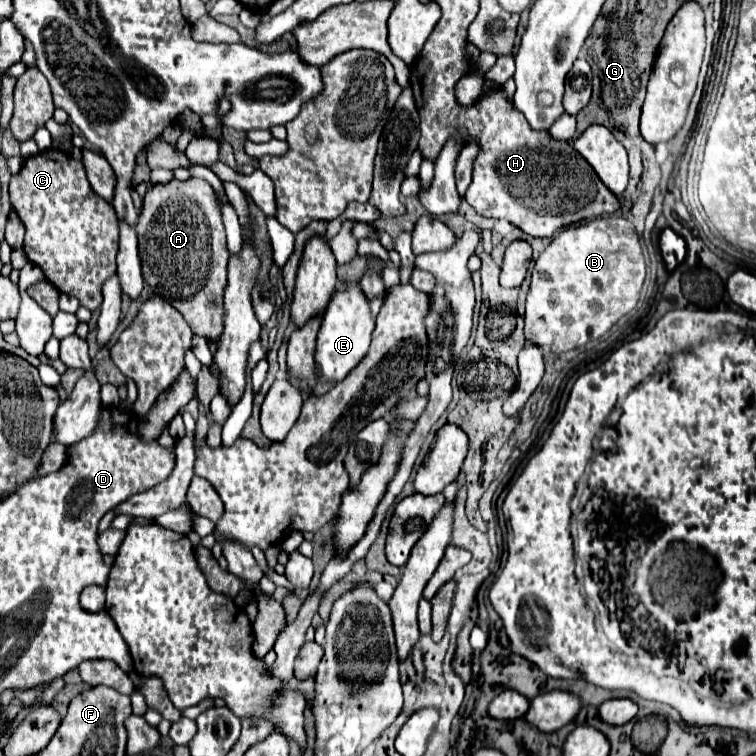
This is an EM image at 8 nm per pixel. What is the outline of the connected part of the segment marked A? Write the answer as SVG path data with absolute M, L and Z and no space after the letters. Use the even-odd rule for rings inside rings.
M192 178L186 182L170 180L166 184L154 184L148 188L144 196L144 208L136 226L140 238L140 260L144 282L156 296L162 296L168 304L172 304L190 324L192 332L206 338L206 342L218 342L224 328L224 290L226 290L226 272L230 252L226 248L226 234L222 224L220 204L212 186L206 180Z

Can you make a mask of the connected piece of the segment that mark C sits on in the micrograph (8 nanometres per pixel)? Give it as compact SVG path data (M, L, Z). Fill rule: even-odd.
M48 148L30 156L22 170L10 180L10 202L16 214L20 216L26 238L24 238L24 254L36 264L46 280L50 280L62 294L76 296L80 304L88 310L96 310L102 304L102 284L110 274L116 272L116 252L118 252L118 220L116 212L100 198L86 180L86 170L80 160L72 158L68 152L58 148Z

